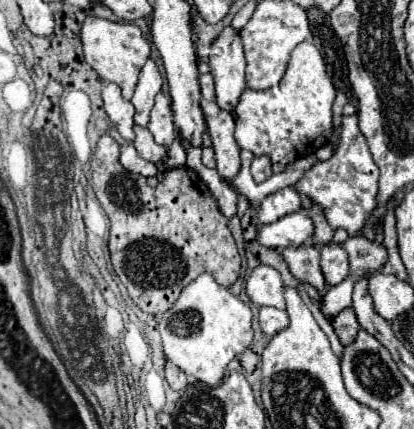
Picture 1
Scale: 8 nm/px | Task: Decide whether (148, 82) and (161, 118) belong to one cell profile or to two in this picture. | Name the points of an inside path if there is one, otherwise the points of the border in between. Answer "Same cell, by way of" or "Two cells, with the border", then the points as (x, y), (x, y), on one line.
Two cells, with the border (147, 127), (150, 118), (151, 108), (153, 108), (155, 103), (155, 98), (157, 97), (157, 94), (162, 93)

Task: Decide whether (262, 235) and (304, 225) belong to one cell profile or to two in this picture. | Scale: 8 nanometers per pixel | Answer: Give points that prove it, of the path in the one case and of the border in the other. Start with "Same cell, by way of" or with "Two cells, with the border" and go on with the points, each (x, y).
Same cell, by way of (270, 233)

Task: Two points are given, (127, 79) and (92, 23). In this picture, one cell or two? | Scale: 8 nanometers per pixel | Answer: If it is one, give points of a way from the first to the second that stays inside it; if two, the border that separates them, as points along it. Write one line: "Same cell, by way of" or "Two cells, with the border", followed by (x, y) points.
Same cell, by way of (113, 52)

